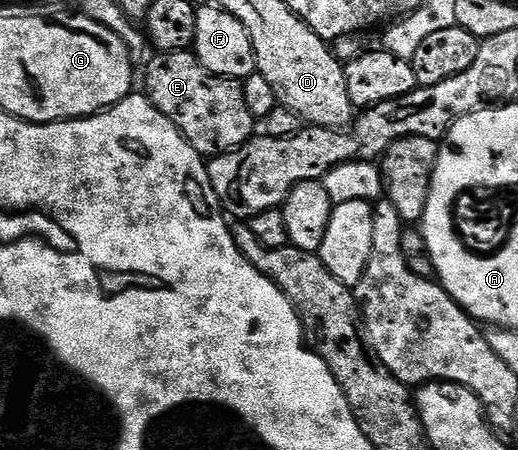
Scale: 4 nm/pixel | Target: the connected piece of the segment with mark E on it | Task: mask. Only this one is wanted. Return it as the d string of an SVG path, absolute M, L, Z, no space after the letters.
M194 50L155 53L145 74L147 100L173 121L199 155L224 155L252 138L251 130L257 127L257 121L249 113L249 105L245 105L242 82L214 75L199 63Z

